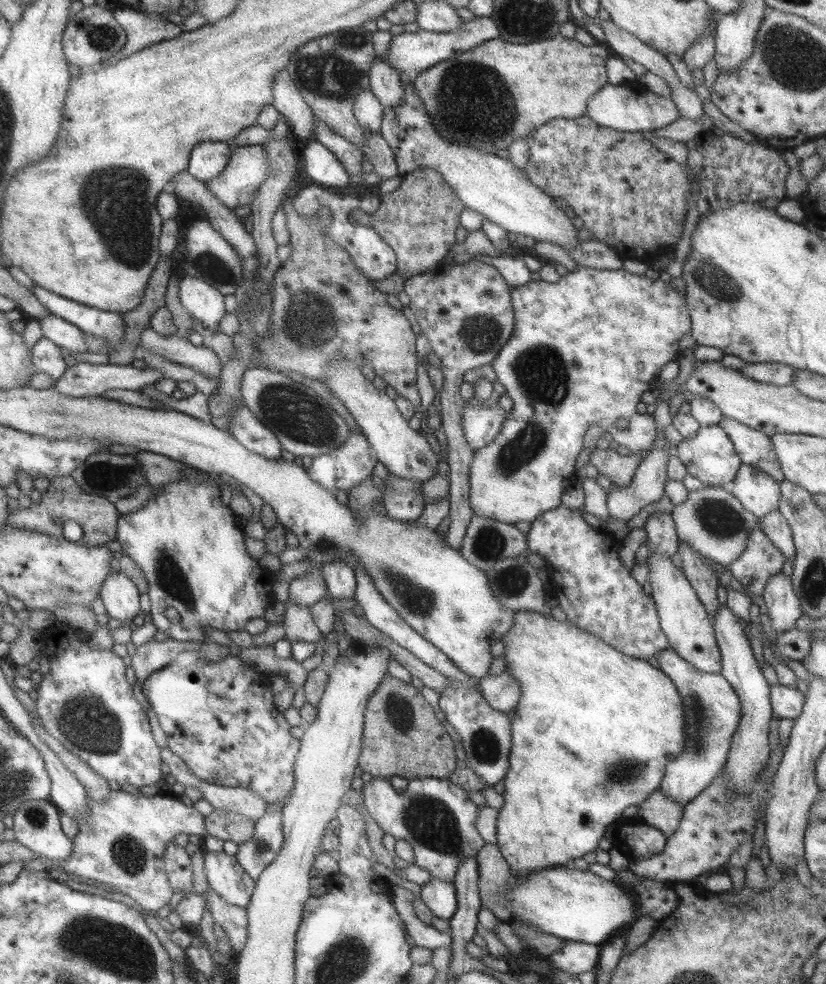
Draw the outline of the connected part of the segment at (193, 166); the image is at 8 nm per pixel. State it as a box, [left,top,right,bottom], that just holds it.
[186,142,232,182]

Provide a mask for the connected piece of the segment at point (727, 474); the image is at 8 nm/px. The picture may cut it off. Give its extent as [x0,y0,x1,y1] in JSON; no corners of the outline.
[677,424,742,487]

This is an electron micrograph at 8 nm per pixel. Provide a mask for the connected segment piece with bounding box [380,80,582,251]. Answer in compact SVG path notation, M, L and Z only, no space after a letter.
M412 80L405 85L405 97L400 106L384 111L380 133L394 149L402 175L420 167L437 170L468 209L483 214L507 232L529 236L538 242L553 242L566 251L582 243L576 235L578 231L572 218L558 206L556 200L534 185L524 170L514 166L510 159L442 138L435 131L432 119L424 109L424 100L415 92Z

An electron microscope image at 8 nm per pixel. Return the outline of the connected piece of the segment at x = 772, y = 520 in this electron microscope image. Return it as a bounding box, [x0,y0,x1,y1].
[759,509,796,562]

